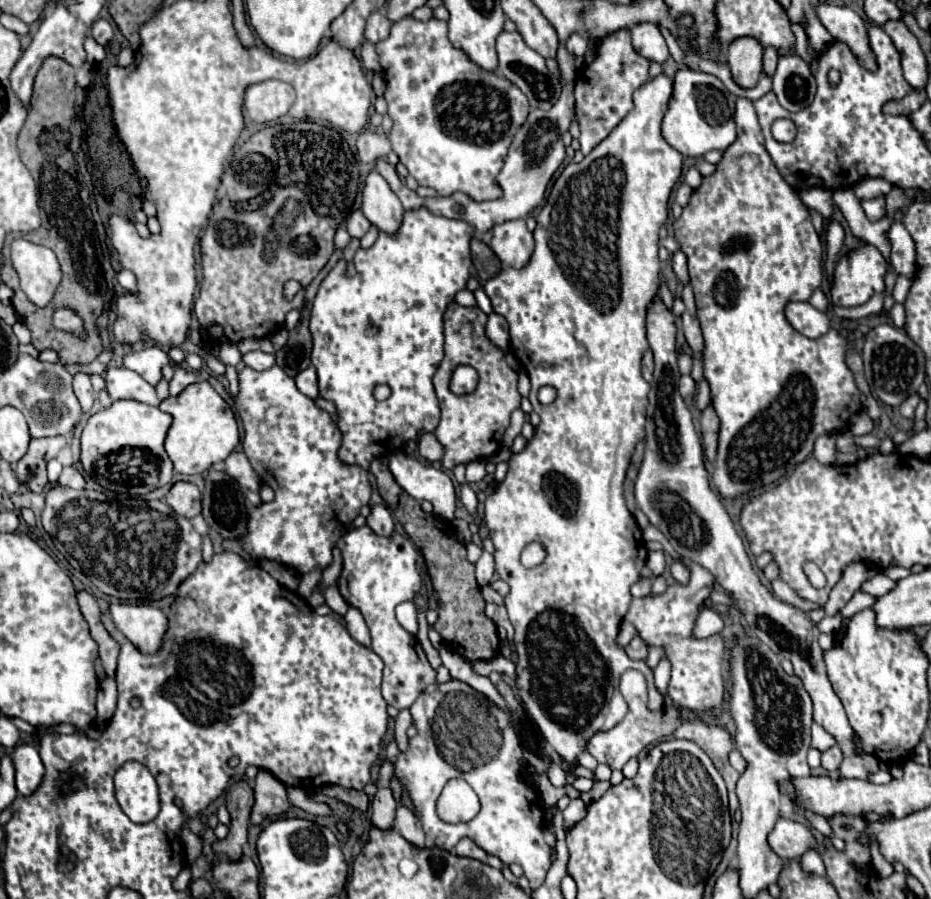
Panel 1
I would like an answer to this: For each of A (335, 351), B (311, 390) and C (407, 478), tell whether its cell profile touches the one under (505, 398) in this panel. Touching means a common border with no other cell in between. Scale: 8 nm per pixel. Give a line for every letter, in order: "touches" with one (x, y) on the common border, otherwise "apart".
A: touches (437, 367)
B: apart
C: touches (444, 469)

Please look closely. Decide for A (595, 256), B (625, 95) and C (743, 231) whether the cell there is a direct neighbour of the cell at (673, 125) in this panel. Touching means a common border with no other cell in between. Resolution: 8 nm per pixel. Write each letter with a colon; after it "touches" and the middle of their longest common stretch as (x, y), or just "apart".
A: touches (661, 122)
B: apart
C: touches (735, 125)

